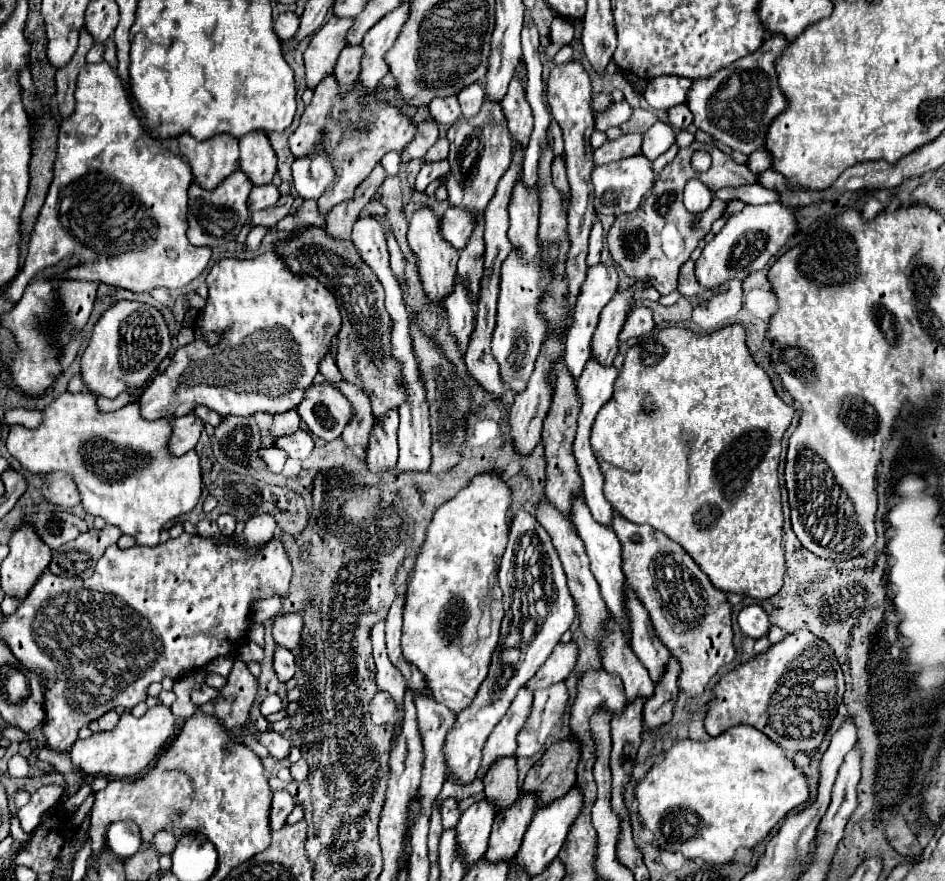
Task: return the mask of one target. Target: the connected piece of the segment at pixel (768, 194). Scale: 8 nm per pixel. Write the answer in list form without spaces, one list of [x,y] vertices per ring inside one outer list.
[[[749,184],[749,186],[739,186],[739,188],[721,188],[717,190],[717,198],[721,198],[723,202],[731,202],[731,200],[741,200],[745,204],[769,204],[769,202],[777,202],[779,194],[775,190],[763,188],[759,184]]]

